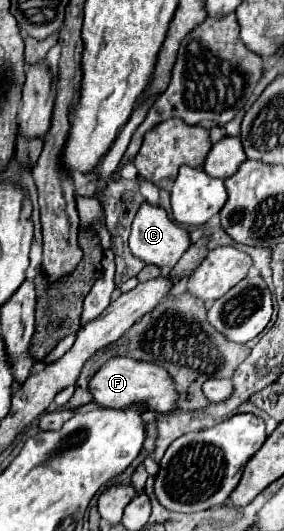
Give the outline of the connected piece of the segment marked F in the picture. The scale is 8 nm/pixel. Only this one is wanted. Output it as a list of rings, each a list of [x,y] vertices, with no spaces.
[[[112,358],[108,360],[96,376],[90,380],[90,392],[94,400],[104,408],[130,408],[132,404],[146,404],[146,410],[170,414],[176,408],[178,392],[170,374],[158,364],[140,362],[132,358]]]

